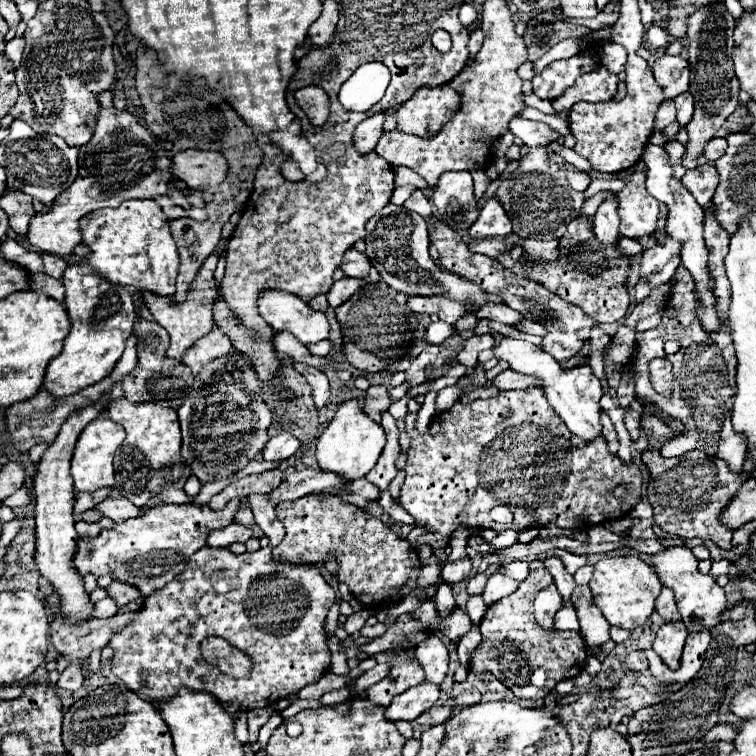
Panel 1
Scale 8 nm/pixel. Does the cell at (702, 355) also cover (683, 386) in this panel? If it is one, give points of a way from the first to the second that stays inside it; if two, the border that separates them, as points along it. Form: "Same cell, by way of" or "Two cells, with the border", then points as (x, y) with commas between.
Same cell, by way of (694, 371)

